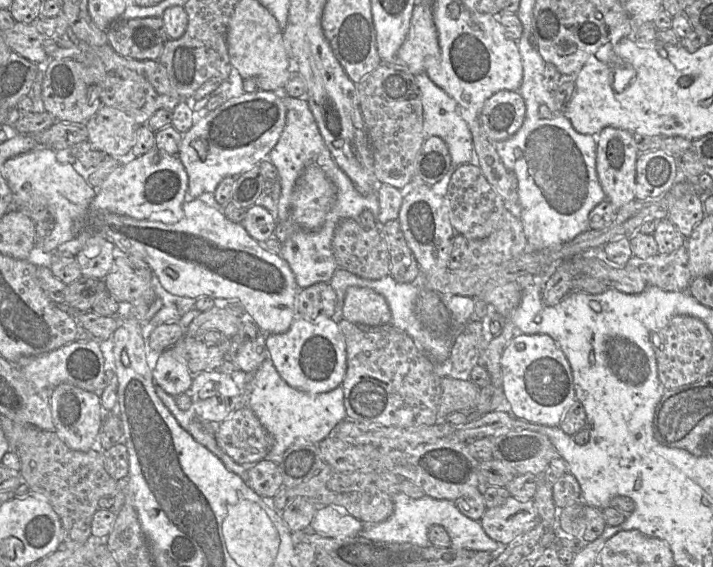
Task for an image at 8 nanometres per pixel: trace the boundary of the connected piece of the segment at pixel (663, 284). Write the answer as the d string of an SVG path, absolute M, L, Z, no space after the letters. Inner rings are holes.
M686 244L669 254L657 253L648 257L640 261L637 268L648 286L665 291L682 290L693 279Z

